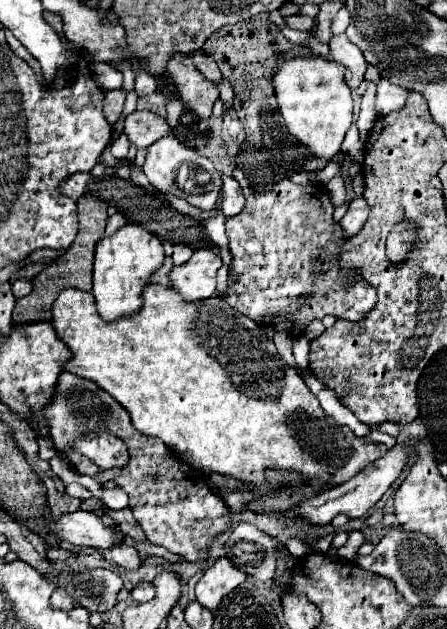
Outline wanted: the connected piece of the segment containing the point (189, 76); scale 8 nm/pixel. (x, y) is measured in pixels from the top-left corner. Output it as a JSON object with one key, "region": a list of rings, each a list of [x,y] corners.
{"region":[[[175,52],[167,64],[167,72],[179,88],[179,98],[199,118],[209,118],[213,102],[219,98],[219,88],[209,82],[193,64],[191,54]]]}

